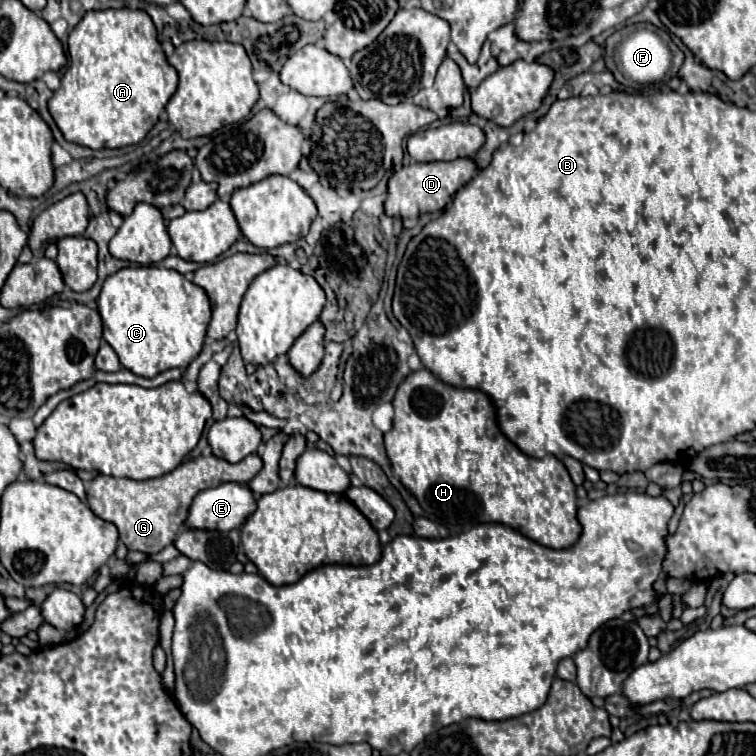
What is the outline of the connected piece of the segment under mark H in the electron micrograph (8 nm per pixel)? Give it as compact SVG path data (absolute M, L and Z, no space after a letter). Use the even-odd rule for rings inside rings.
M420 369L404 379L392 405L394 425L384 435L388 459L402 485L414 493L432 519L456 533L468 531L480 523L502 523L550 549L566 549L578 541L582 525L576 517L576 486L564 463L554 455L542 459L528 457L510 443L496 425L496 411L486 393L446 385L428 369Z

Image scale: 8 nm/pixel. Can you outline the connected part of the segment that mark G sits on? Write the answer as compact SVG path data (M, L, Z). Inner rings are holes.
M252 453L244 457L240 463L232 465L220 457L196 457L188 459L178 465L174 471L146 481L132 481L132 479L118 479L108 475L98 475L90 481L86 491L88 507L100 515L102 519L114 523L120 531L120 541L130 551L144 551L144 553L158 553L166 545L174 543L176 533L186 521L186 513L194 497L210 487L216 487L226 481L248 483L258 471L262 469L262 459Z

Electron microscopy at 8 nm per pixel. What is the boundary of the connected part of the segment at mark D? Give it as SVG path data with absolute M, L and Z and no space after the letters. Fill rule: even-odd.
M472 157L442 161L442 163L410 163L394 173L388 181L386 215L390 217L418 217L430 211L442 211L462 185L466 185L478 173L476 161Z

